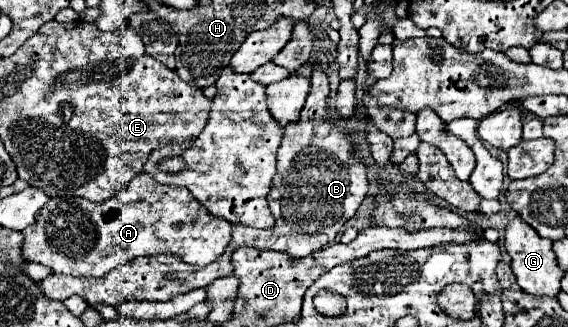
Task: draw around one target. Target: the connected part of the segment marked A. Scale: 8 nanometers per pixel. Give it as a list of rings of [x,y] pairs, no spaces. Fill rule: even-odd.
[[[138,174],[122,192],[104,202],[84,198],[50,198],[36,222],[24,232],[22,256],[44,264],[56,274],[104,276],[116,266],[138,256],[172,252],[188,264],[206,266],[220,258],[232,238],[232,226],[212,216],[182,186],[156,182],[150,174]]]

